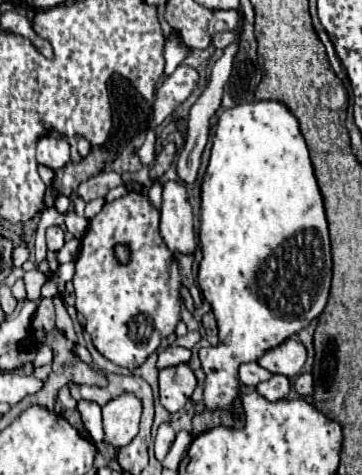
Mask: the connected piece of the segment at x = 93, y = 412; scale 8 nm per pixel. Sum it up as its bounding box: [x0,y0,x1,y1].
[78,401,104,443]

